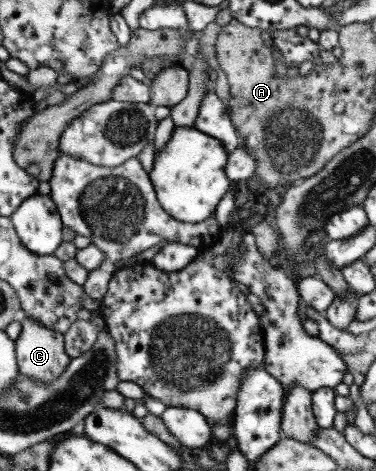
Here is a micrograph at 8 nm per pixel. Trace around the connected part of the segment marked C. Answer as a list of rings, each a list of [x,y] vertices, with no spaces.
[[[21,316],[23,331],[16,341],[20,371],[38,381],[50,383],[69,363],[64,350],[64,334],[51,331],[34,317]]]

